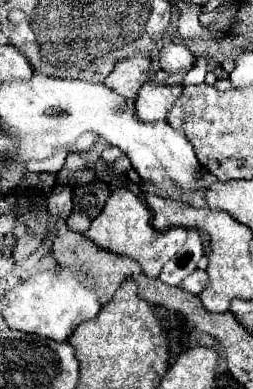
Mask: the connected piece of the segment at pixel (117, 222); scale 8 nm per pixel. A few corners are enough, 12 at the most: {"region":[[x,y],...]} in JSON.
{"region":[[128,188],[110,194],[86,238],[134,258],[146,276],[186,242],[186,228],[156,232]]}

